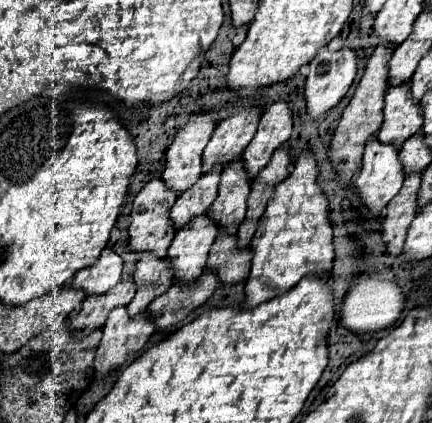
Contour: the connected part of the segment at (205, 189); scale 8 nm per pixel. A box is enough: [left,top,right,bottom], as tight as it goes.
[170,172,220,230]

